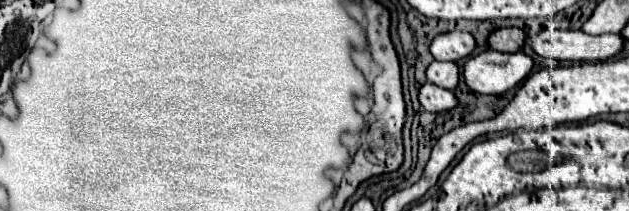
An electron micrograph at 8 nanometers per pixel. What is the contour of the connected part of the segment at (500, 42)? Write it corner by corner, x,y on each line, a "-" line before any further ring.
507,27
507,29
495,29
489,37
487,37
487,45
493,51
503,51
503,53
515,53
523,47
525,43
525,33
521,29
515,27

